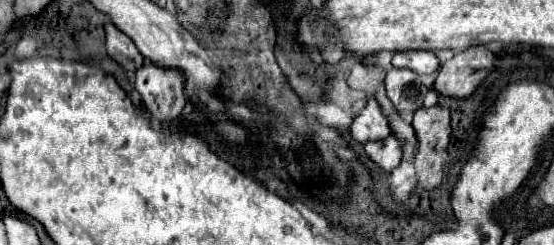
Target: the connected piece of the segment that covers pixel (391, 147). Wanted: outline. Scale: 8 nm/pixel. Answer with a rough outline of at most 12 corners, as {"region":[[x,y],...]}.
{"region":[[395,135],[365,145],[367,157],[385,173],[401,163]]}

